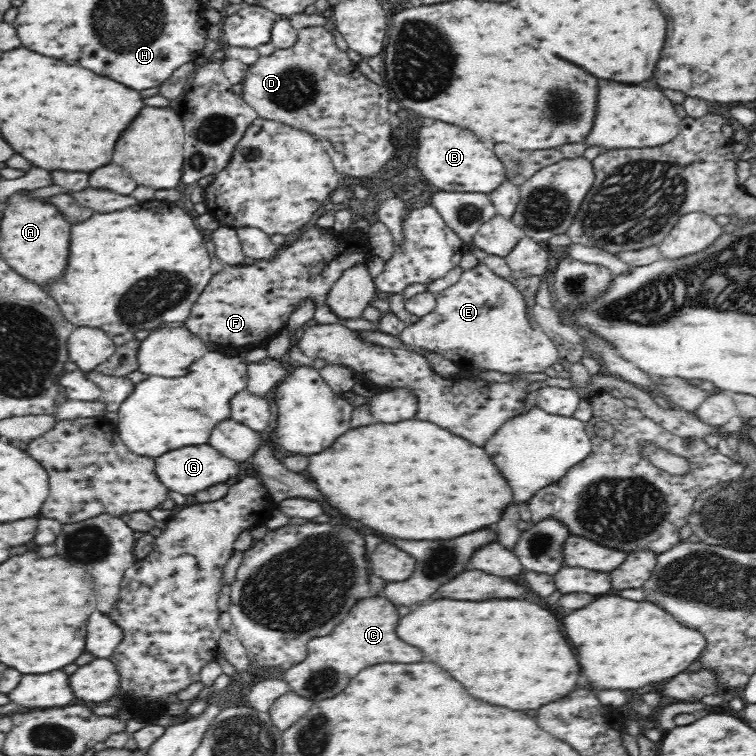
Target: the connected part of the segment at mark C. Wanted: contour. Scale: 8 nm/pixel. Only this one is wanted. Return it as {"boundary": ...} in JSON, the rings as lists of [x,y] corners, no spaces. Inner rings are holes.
{"boundary":[[[364,598],[352,608],[352,612],[348,612],[348,618],[334,630],[332,636],[308,642],[308,658],[286,670],[281,678],[288,683],[292,693],[318,702],[342,692],[346,684],[366,666],[382,662],[420,662],[422,652],[396,636],[398,620],[398,610],[388,598]]]}

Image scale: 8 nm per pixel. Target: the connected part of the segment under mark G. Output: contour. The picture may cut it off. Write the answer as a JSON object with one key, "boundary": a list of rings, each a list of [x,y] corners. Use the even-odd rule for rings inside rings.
{"boundary":[[[203,444],[202,446],[185,446],[180,450],[172,450],[168,454],[161,454],[160,458],[156,458],[156,474],[160,478],[160,482],[178,492],[178,494],[196,494],[200,490],[206,490],[208,486],[212,484],[218,484],[218,482],[228,482],[230,478],[238,476],[240,468],[234,460],[226,458],[223,454],[220,454],[218,450],[214,450],[214,447]]]}

